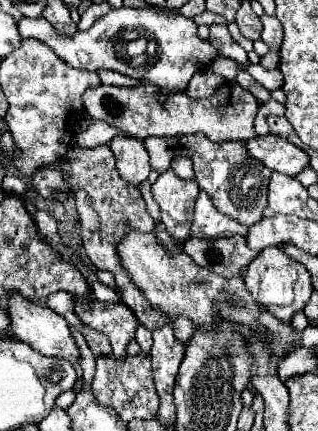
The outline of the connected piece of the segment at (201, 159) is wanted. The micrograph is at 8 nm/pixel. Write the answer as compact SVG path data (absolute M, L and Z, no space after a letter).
M189 134L189 136L149 136L143 140L145 148L149 150L149 164L153 170L163 174L169 168L169 162L173 156L187 156L193 160L193 170L195 178L199 182L199 188L209 194L213 206L237 220L243 226L253 226L261 222L263 210L267 208L267 184L271 170L251 158L245 150L245 144L241 142L223 142L223 144L213 144L201 134Z

